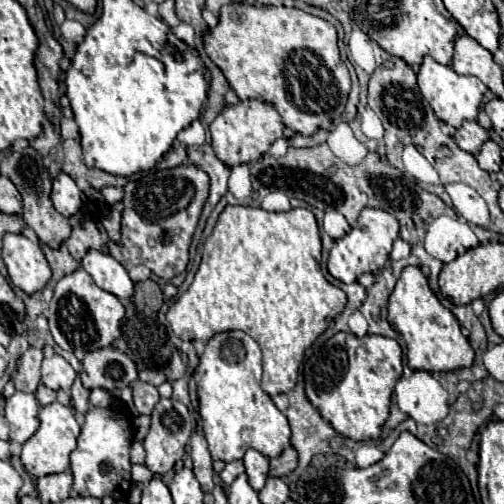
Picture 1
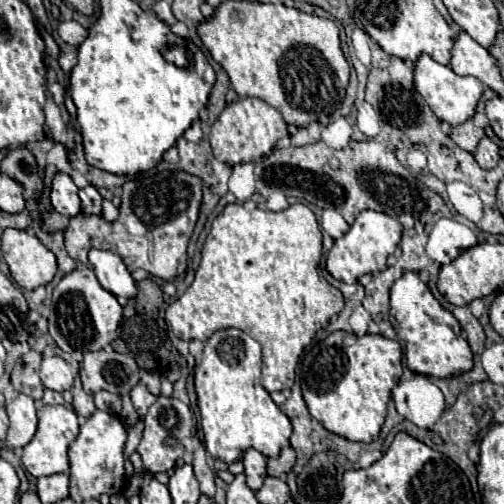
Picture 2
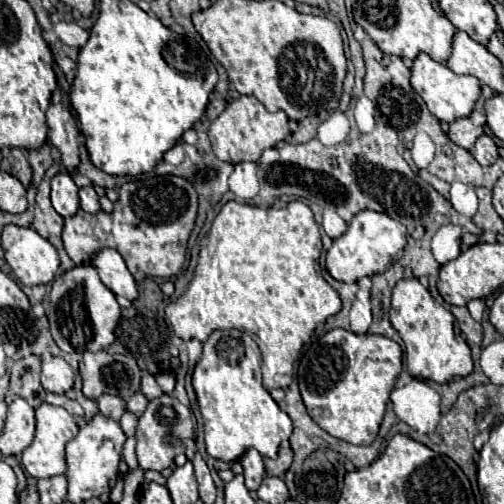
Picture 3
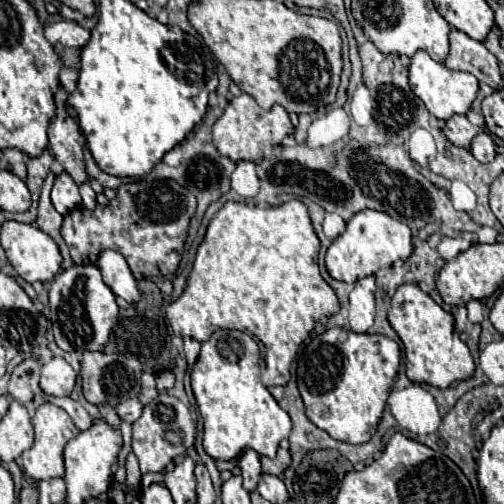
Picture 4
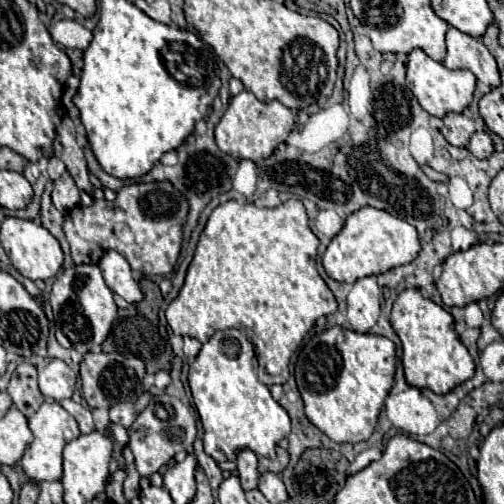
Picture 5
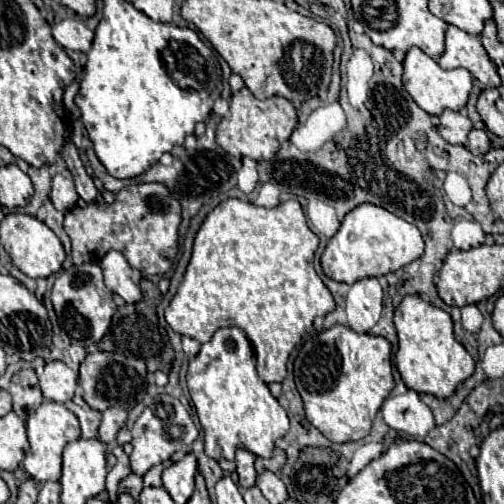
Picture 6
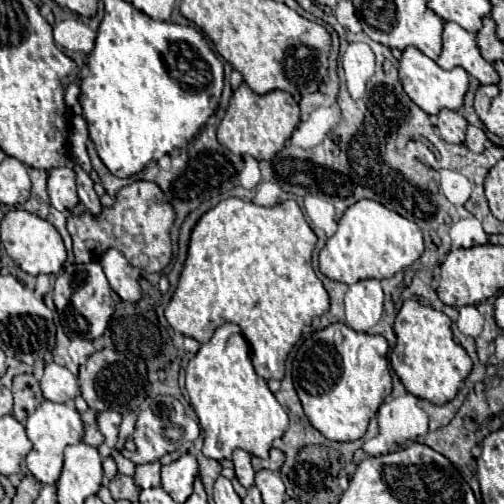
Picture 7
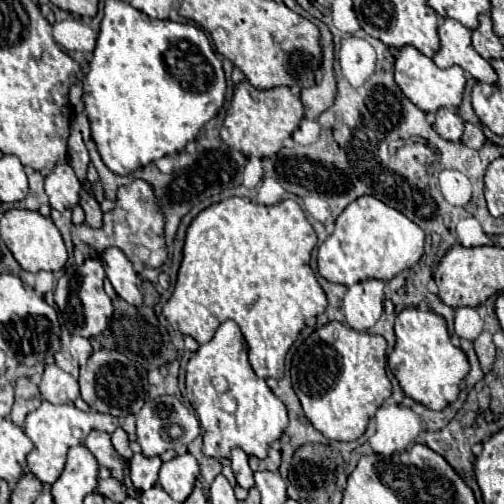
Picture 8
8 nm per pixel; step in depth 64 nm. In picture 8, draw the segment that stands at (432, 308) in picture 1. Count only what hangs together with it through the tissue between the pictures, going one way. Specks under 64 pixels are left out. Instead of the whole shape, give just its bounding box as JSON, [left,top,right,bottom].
[388,306,470,410]

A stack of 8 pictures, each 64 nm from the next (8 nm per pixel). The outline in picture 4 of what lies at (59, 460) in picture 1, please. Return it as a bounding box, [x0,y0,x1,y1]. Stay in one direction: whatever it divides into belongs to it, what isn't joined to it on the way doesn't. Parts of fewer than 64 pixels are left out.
[22,402,78,480]

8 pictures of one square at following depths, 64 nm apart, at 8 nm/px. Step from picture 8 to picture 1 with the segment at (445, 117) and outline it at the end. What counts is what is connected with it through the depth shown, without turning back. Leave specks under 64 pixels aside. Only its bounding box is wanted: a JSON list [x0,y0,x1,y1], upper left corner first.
[454,122,490,154]

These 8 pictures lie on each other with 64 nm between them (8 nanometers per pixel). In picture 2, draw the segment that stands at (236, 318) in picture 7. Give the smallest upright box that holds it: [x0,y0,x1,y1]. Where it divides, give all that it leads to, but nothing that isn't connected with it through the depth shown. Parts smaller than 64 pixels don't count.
[166,204,344,392]

